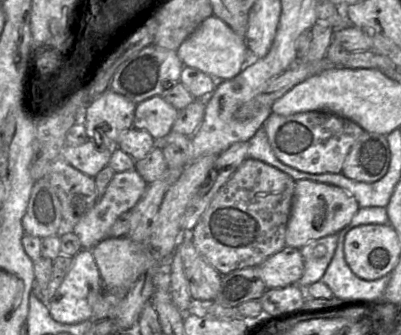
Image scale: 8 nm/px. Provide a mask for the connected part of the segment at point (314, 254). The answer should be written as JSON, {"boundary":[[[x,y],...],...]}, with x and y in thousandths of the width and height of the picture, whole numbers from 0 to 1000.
{"boundary":[[[843,699],[818,701],[756,734],[748,749],[758,776],[758,815],[731,851],[768,857],[798,839],[825,782],[840,737]]]}

